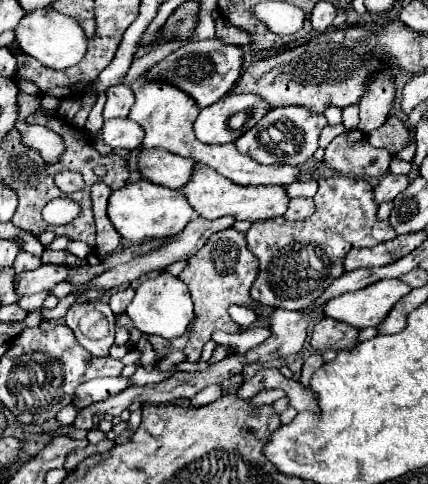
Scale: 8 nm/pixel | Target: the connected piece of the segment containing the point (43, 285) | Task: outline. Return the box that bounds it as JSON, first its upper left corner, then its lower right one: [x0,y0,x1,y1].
[16,264,74,296]

